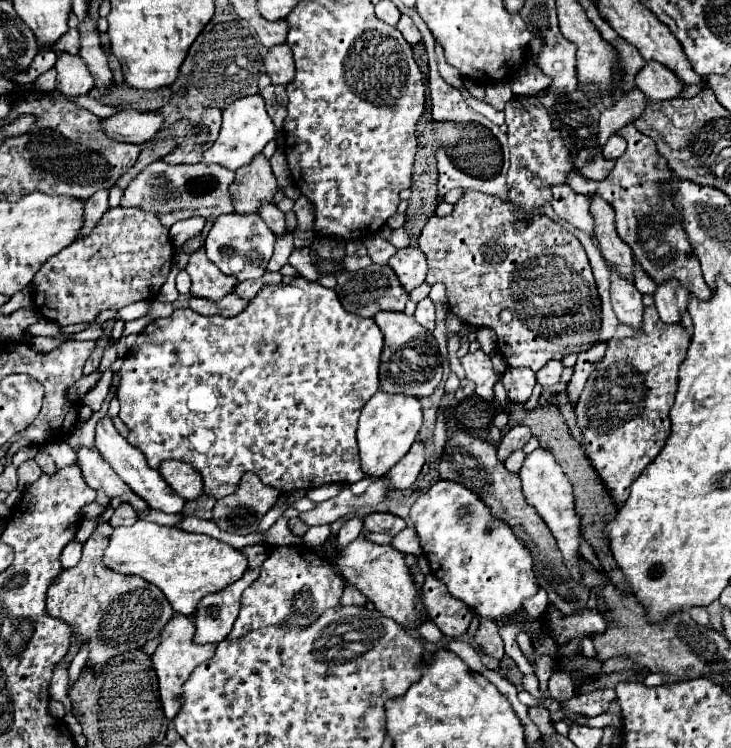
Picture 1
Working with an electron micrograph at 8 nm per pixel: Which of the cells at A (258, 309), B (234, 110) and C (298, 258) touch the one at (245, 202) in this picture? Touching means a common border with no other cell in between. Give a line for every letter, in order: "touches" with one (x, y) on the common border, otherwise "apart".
A: apart
B: touches (248, 162)
C: apart

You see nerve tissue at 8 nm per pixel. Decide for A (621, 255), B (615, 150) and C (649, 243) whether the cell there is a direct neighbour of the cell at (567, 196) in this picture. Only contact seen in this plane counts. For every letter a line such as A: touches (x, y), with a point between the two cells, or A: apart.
A: touches (593, 217)
B: apart
C: touches (577, 192)

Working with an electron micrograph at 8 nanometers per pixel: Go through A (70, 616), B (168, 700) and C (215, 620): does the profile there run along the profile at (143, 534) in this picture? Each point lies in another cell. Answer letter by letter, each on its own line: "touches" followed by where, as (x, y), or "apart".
A: touches (137, 576)
B: touches (182, 614)
C: touches (216, 590)

